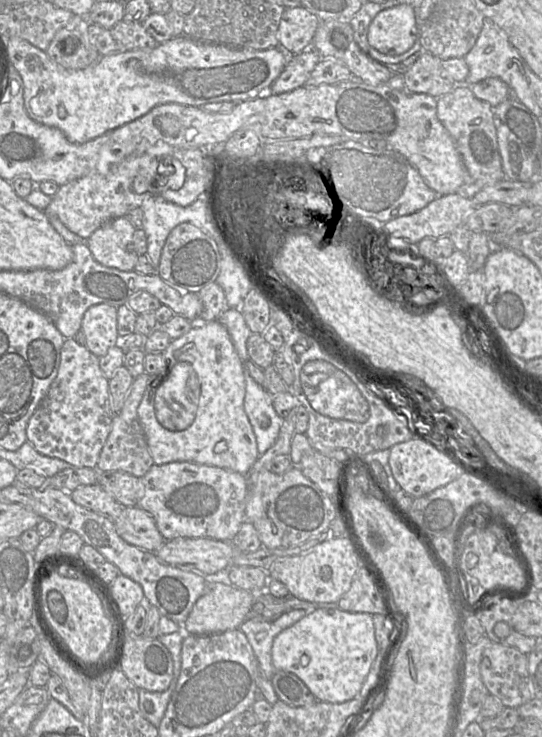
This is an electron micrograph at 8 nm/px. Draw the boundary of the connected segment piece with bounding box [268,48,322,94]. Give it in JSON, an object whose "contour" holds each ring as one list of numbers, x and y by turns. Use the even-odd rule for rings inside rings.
{"contour":[[313,48,289,56,288,62,278,78,271,84,272,94,281,94,304,86,316,64,322,59]]}

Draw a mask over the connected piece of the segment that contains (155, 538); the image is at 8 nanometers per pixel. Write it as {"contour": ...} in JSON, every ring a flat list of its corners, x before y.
{"contour":[[137,506,122,507,120,514,112,520,118,535,142,550,154,553,165,542,153,517]]}

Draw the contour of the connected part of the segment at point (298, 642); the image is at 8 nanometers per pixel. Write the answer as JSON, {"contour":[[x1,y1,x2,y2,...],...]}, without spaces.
{"contour":[[338,607,313,611,275,637,272,645,272,663,275,670,291,672,298,676,317,701,343,703,354,699,359,694,378,654,373,615,347,612]]}

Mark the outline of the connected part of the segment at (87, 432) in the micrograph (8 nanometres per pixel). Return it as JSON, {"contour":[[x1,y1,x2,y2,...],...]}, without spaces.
{"contour":[[65,338,60,352,57,376,28,421,27,441,42,455,61,459,75,467,96,468,115,415,112,410,108,382,109,379,105,377,99,367,99,358,85,345,79,345,73,338]]}

